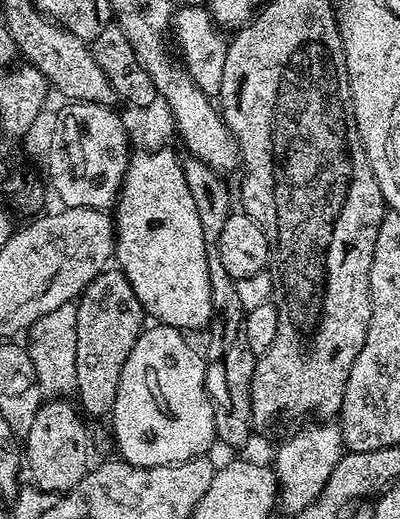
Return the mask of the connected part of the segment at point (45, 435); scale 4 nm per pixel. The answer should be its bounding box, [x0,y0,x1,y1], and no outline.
[26,399,93,495]

